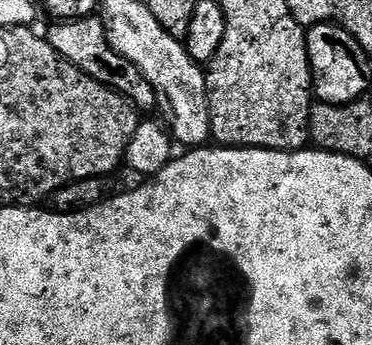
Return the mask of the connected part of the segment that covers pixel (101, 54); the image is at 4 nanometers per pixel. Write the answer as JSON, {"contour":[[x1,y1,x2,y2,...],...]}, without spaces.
{"contour":[[92,16,90,18,78,18,72,22,54,23,51,31,46,31,47,43,56,50,62,58,69,60,81,72,93,76,101,84,113,88,119,94,124,94,131,99,136,110,146,112,155,105,160,105,161,99,156,94,153,85,142,75,137,67,127,61,122,55,110,45,107,38,107,23,102,17]]}

